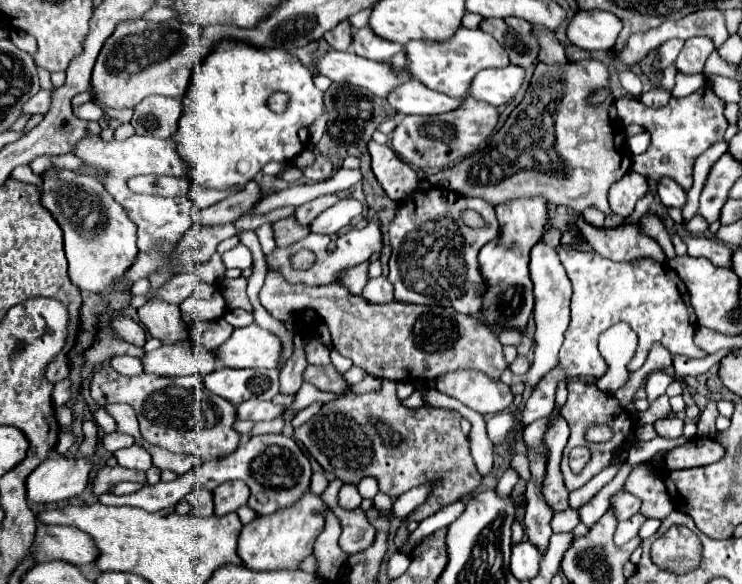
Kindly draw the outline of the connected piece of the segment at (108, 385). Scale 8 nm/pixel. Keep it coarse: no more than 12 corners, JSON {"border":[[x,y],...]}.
{"border":[[200,374],[90,380],[142,438],[202,462],[232,454],[236,406]]}

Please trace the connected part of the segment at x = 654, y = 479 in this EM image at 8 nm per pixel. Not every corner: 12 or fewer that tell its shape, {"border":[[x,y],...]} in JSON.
{"border":[[636,464],[624,490],[642,500],[640,514],[664,520],[674,510],[664,476]]}

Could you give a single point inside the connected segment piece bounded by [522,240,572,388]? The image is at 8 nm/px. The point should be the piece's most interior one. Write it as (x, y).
(552, 289)

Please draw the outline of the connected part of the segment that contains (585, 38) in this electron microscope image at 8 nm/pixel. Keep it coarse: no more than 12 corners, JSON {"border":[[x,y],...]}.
{"border":[[580,10],[568,40],[582,50],[610,50],[622,22],[604,10]]}

